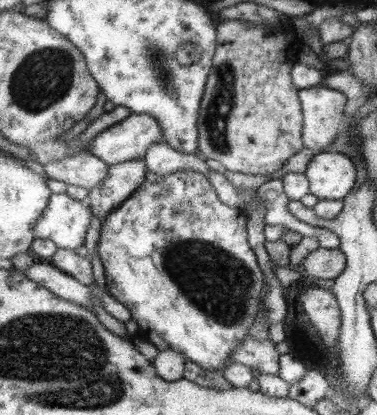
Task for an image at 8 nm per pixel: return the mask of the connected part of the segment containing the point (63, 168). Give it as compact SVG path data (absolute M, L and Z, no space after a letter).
M89 151L59 161L48 161L43 166L49 179L89 190L97 187L108 176L110 170L106 161L101 161Z

